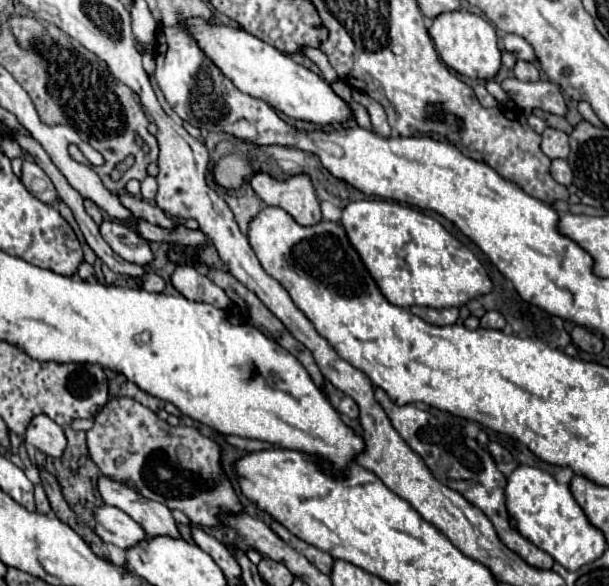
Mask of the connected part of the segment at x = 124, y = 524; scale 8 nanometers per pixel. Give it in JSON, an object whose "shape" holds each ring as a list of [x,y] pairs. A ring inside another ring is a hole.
{"shape":[[[100,506],[94,510],[96,514],[96,534],[122,550],[132,548],[132,544],[140,544],[140,540],[148,540],[144,528],[134,522],[126,512],[114,506]]]}

